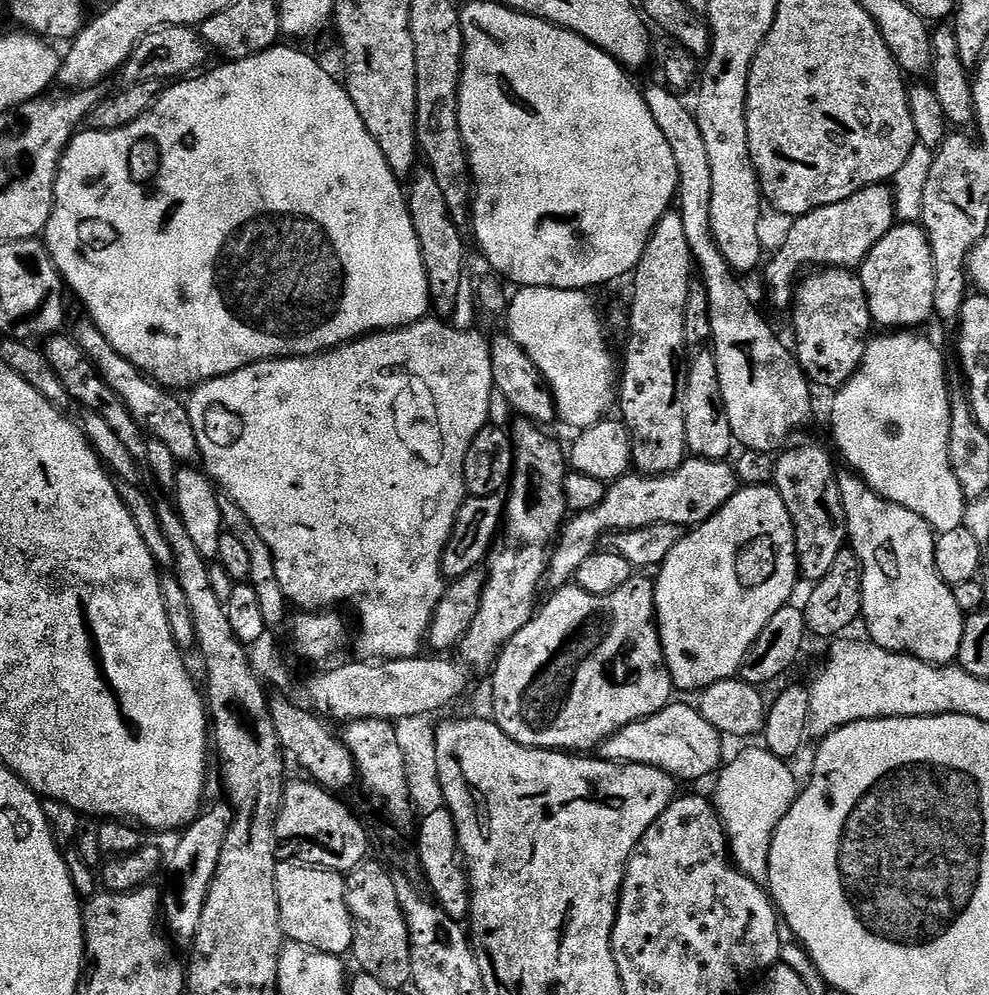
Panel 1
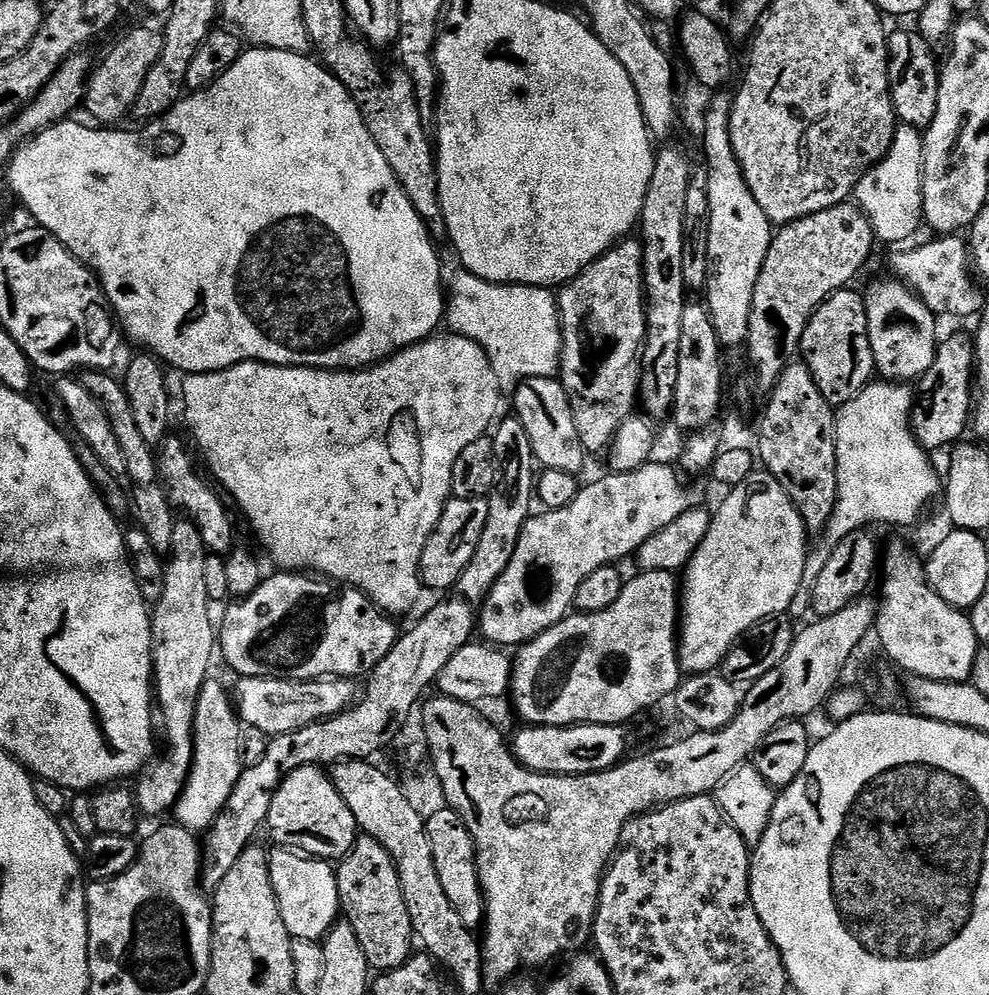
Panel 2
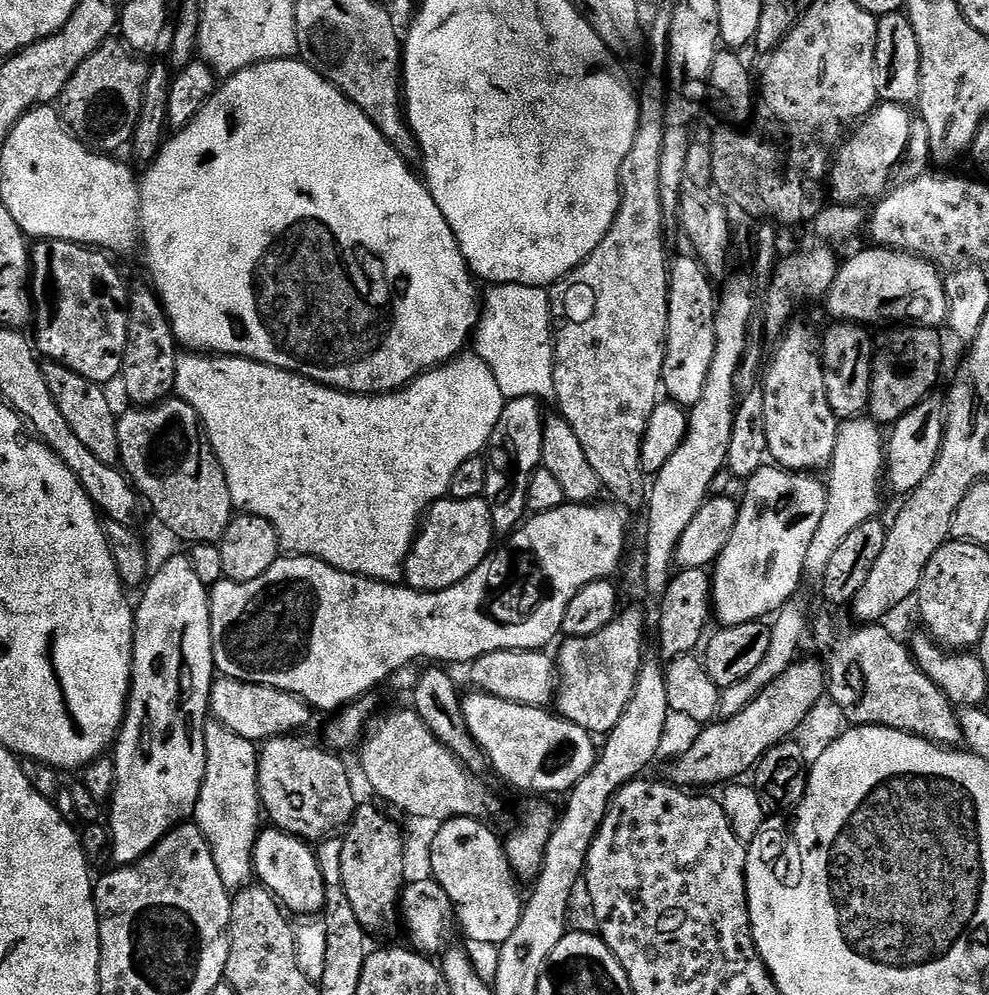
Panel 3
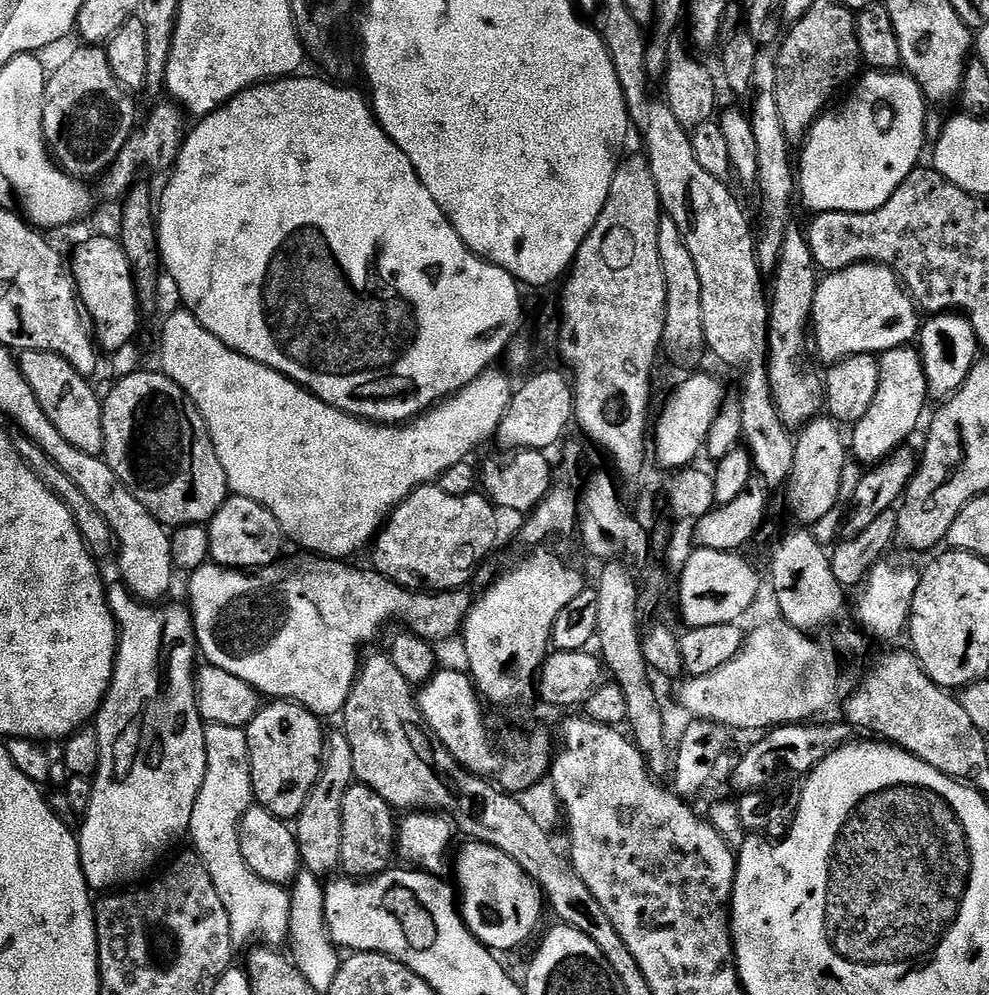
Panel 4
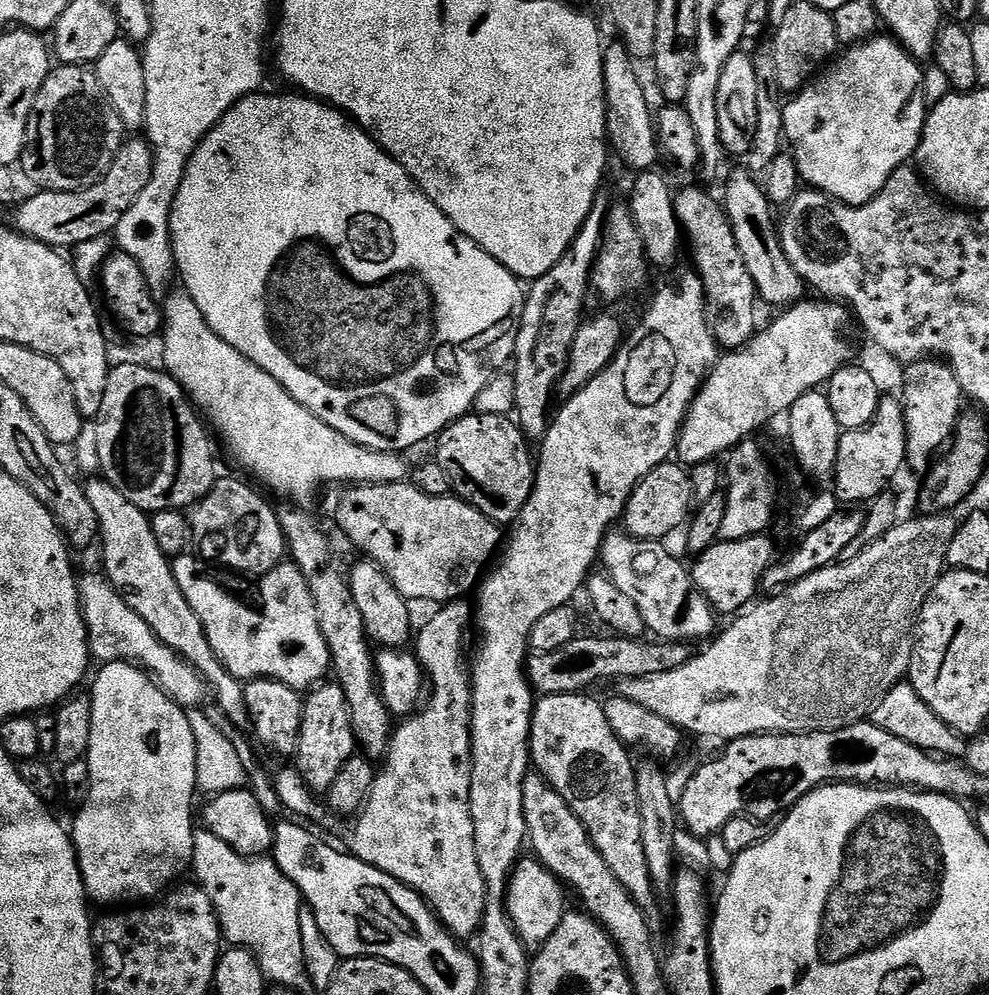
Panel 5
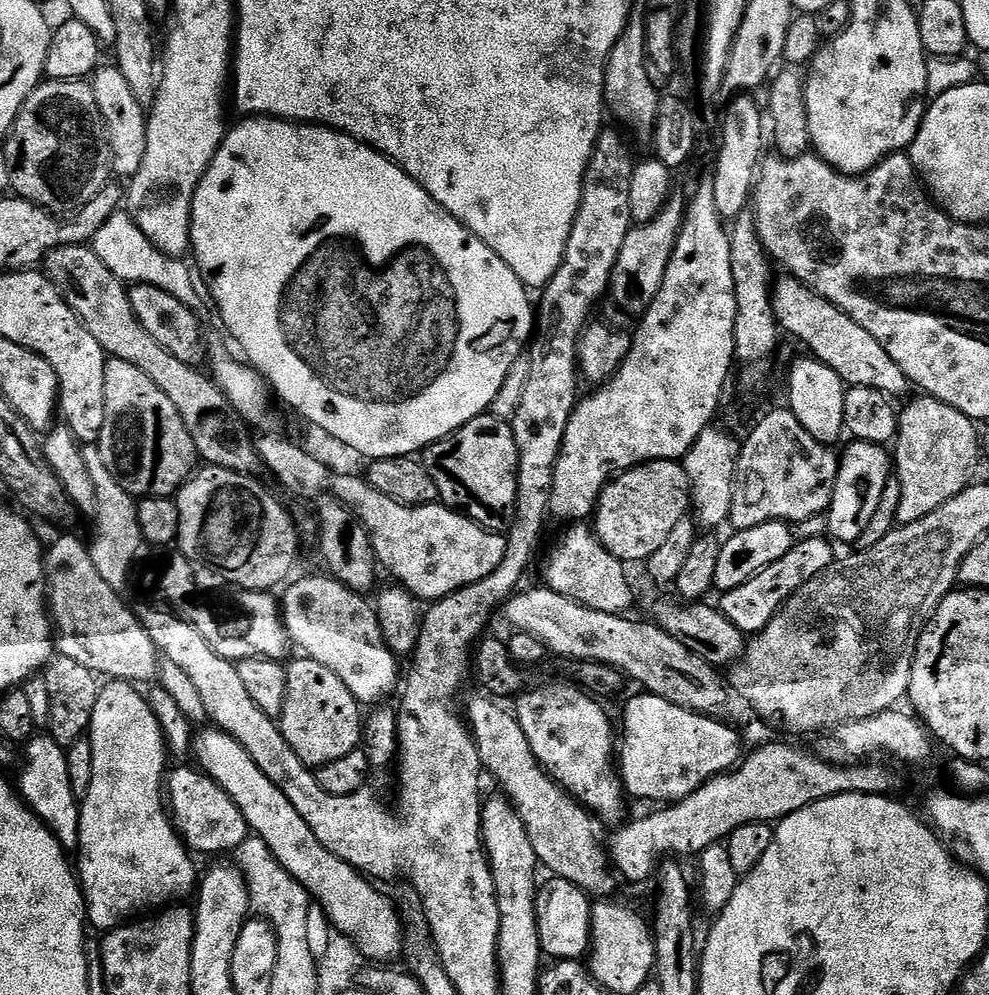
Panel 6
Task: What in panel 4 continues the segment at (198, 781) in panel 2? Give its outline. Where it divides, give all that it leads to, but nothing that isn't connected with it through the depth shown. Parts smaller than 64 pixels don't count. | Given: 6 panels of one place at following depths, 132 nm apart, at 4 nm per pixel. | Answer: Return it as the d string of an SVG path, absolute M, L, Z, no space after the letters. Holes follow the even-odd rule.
M209 724L205 727L206 738L206 778L202 782L202 790L198 790L198 802L194 802L194 814L190 814L188 836L196 847L199 863L206 866L210 874L210 882L214 882L214 890L218 890L218 898L226 906L226 914L230 914L230 932L233 945L237 949L249 946L280 946L288 939L290 926L290 892L287 887L266 882L258 878L246 866L246 858L242 858L240 849L240 823L248 808L253 807L252 775L250 774L250 754L248 753L248 734L245 729L221 724Z

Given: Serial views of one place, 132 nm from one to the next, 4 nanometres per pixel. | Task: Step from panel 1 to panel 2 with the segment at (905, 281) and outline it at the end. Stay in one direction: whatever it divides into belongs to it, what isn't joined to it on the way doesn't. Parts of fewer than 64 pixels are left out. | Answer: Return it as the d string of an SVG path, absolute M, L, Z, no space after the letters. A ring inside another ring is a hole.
M895 278L887 279L870 285L864 301L875 371L892 382L916 382L930 370L930 366L934 366L938 317L907 284L901 284Z

